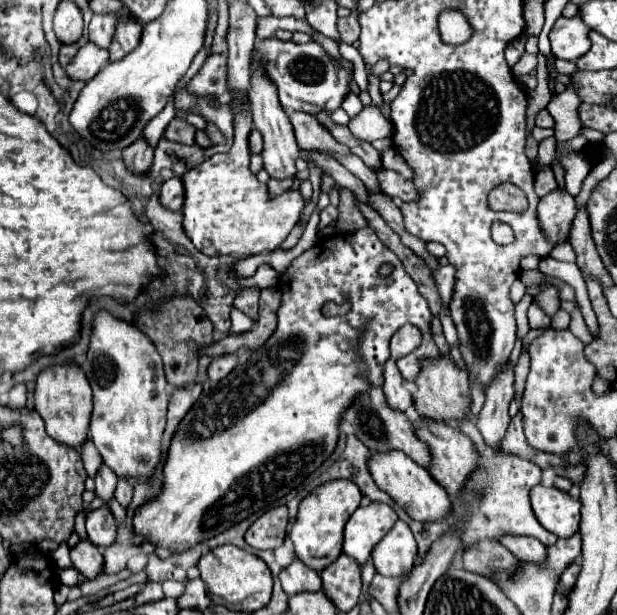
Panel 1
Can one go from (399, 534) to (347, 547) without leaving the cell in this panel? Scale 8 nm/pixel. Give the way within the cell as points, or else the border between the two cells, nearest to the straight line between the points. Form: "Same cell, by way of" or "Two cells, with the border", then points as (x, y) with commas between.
Two cells, with the border (371, 559), (375, 546), (391, 530), (398, 519)

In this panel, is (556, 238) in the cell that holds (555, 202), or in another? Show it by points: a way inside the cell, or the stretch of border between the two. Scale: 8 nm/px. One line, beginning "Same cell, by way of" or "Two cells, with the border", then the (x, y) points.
Same cell, by way of (544, 220)

